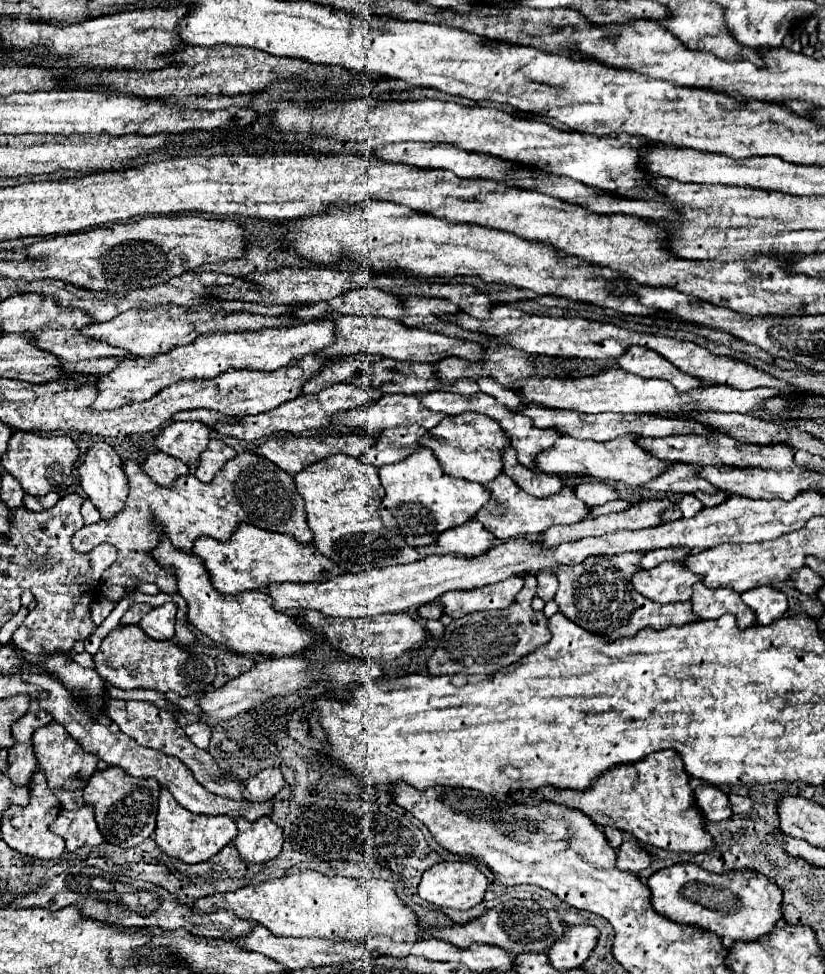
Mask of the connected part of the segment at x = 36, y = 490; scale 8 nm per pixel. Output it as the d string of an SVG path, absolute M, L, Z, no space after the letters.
M15 431L9 439L9 451L3 455L1 465L9 475L13 475L21 483L25 493L41 497L49 491L55 491L59 495L65 495L69 491L69 487L75 483L73 471L77 467L77 459L79 449L71 437L43 437L35 433Z

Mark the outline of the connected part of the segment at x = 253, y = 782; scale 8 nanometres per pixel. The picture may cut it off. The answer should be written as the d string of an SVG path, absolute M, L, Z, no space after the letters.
M263 769L257 775L249 777L243 789L243 797L247 801L261 801L261 799L273 799L281 789L285 781L281 775L281 769Z

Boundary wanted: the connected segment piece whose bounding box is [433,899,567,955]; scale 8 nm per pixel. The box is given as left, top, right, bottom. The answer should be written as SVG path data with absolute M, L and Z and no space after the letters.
M511 899L507 903L497 905L497 909L487 911L483 917L467 923L467 925L453 925L445 929L435 929L433 937L449 941L461 949L467 949L471 943L487 943L497 945L513 955L521 953L547 953L551 945L563 935L565 923L561 921L559 913L551 909L543 909L533 899Z

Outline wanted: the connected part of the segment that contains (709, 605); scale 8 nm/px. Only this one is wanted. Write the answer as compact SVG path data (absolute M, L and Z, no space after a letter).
M695 583L691 603L693 603L693 613L699 619L717 619L725 613L731 613L735 615L739 629L747 629L755 623L755 615L741 601L739 593L733 591L731 587L709 589L703 583Z

